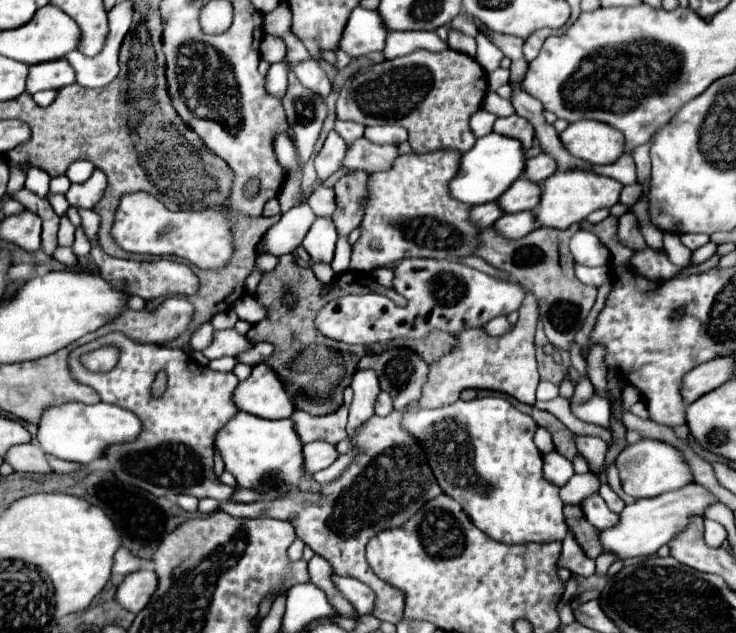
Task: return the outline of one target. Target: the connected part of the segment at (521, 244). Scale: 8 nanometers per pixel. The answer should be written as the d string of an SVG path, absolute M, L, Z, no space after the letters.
M579 223L571 225L565 231L541 227L541 229L525 235L525 239L513 241L513 239L505 239L491 225L491 227L483 229L481 251L477 253L487 263L491 263L497 269L507 271L511 277L517 279L517 283L521 283L523 287L531 289L537 295L539 317L545 325L545 335L547 335L549 343L561 351L569 351L569 347L575 339L575 333L585 323L591 307L595 305L595 297L597 297L597 289L593 285L581 283L573 273L575 261L573 261L573 255L567 245L569 245L571 235L577 233L579 227L581 227Z

